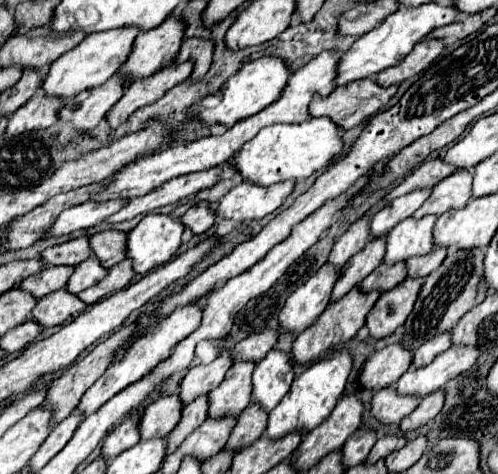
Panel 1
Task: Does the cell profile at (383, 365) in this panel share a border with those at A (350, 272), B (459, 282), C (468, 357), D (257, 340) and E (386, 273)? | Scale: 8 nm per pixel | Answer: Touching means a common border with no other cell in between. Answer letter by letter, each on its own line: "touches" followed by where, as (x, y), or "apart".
A: apart
B: touches (406, 348)
C: touches (400, 376)
D: apart
E: apart

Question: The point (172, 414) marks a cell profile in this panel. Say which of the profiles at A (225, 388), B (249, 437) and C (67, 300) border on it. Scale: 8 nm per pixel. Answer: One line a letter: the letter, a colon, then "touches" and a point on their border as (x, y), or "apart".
A: apart
B: apart
C: apart

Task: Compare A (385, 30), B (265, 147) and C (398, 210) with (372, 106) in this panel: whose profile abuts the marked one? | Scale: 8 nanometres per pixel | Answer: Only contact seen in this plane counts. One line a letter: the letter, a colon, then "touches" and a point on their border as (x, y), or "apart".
A: touches (355, 80)
B: touches (330, 119)
C: apart

